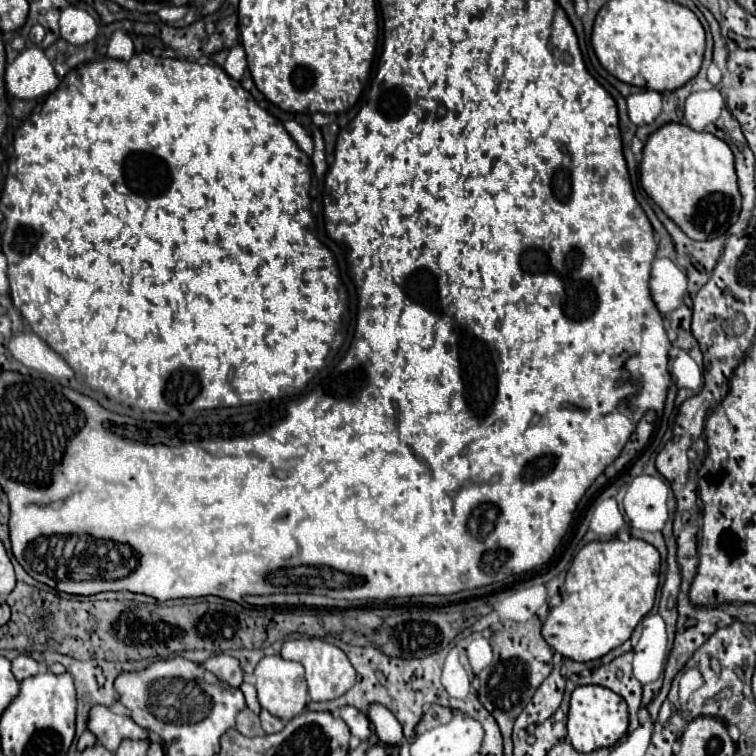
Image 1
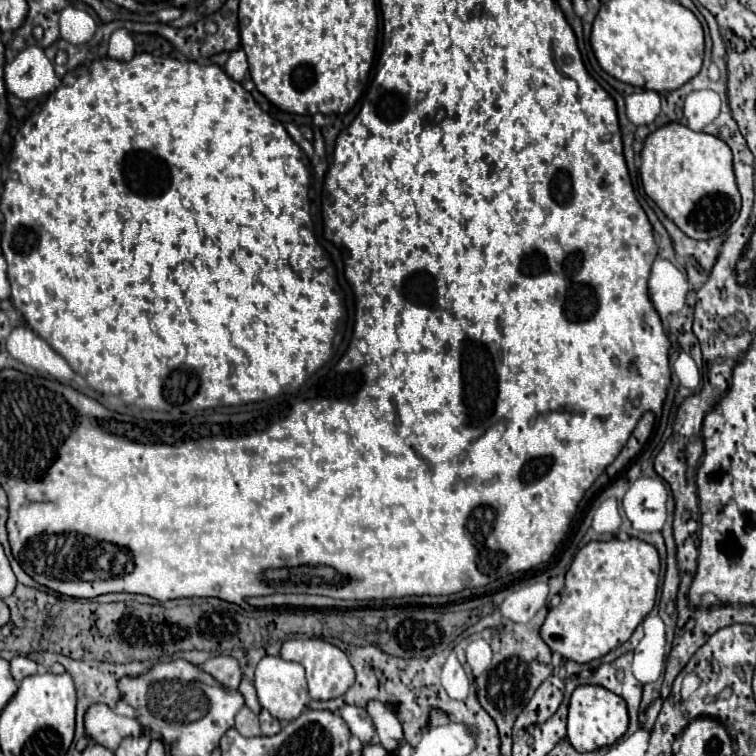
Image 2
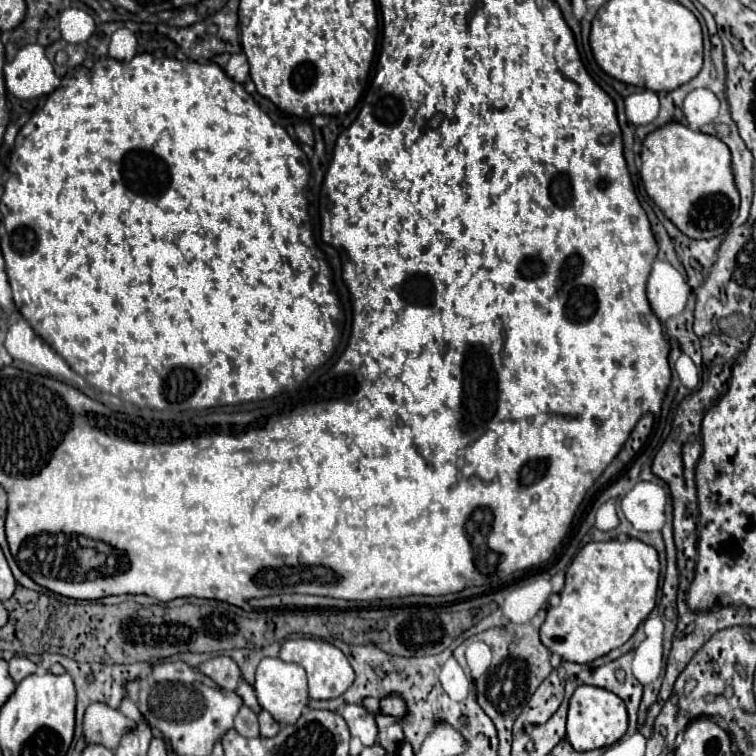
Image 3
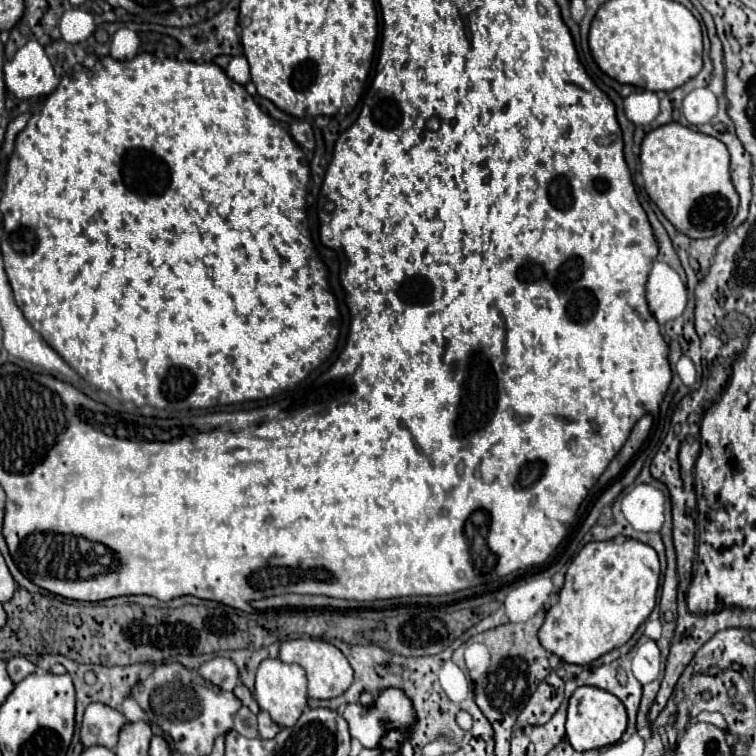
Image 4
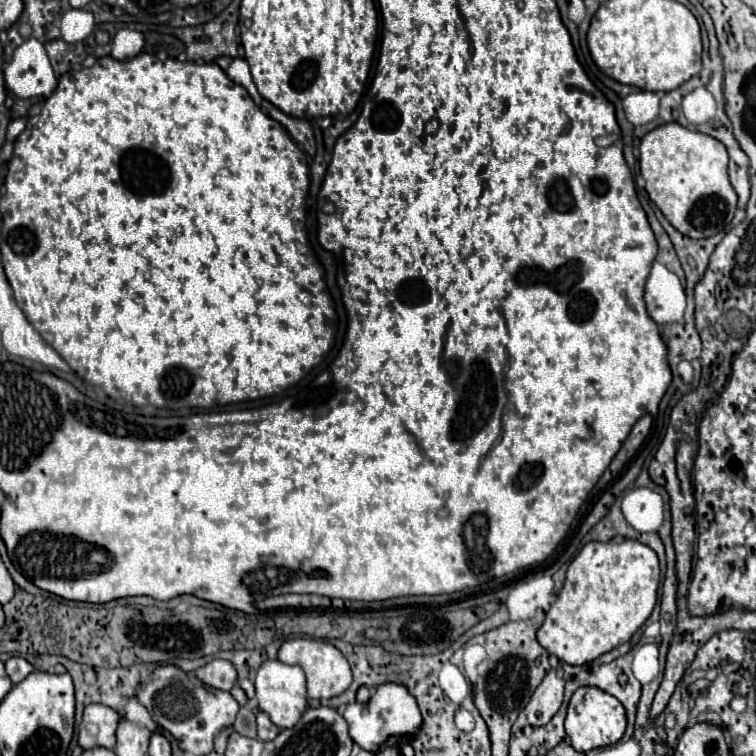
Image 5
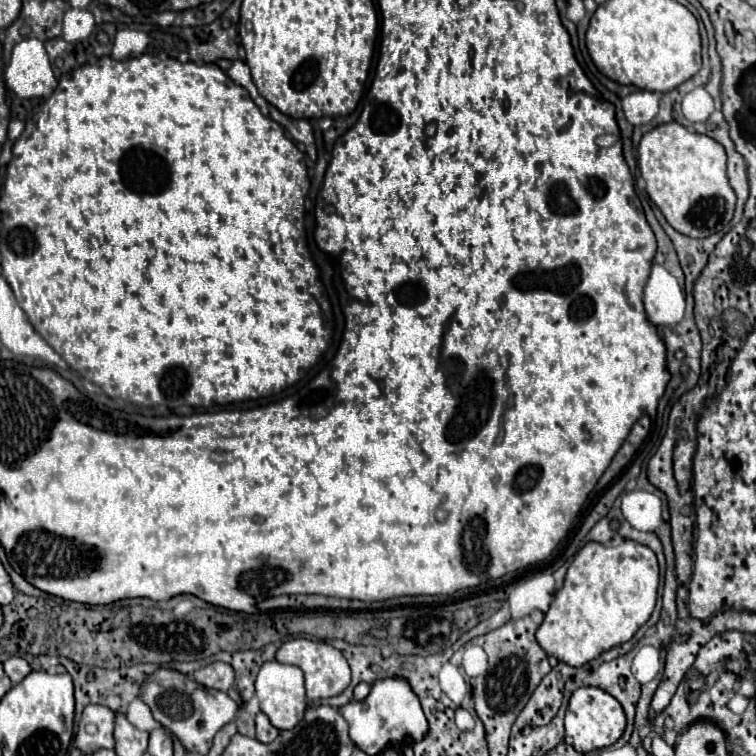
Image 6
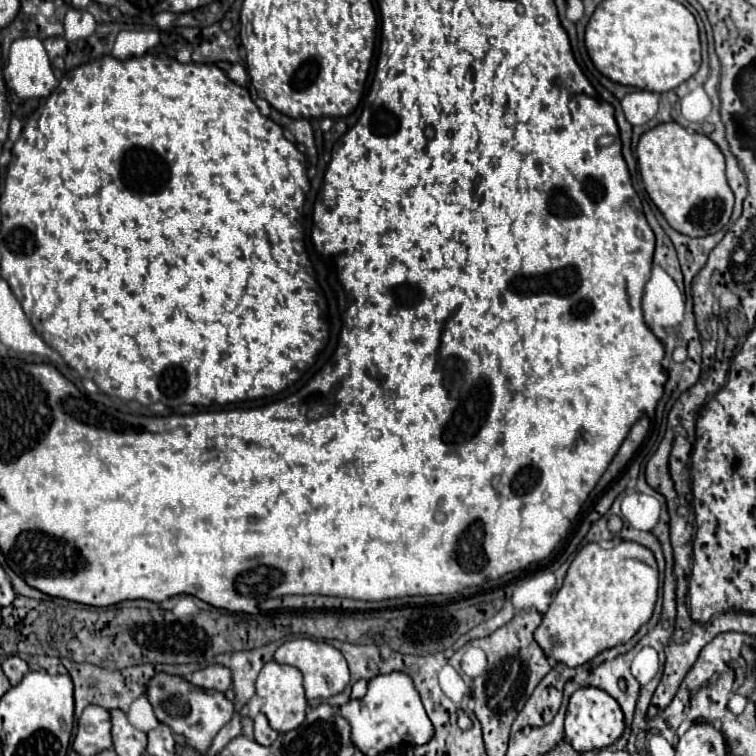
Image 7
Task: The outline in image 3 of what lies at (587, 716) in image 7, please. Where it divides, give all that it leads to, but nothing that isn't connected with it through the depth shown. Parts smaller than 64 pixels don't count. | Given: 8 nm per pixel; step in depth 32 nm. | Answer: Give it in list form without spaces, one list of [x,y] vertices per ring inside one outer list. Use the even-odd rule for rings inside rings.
[[[578,686],[570,698],[568,706],[568,740],[574,750],[586,752],[596,748],[606,748],[616,744],[628,728],[626,704],[614,694],[598,686]]]

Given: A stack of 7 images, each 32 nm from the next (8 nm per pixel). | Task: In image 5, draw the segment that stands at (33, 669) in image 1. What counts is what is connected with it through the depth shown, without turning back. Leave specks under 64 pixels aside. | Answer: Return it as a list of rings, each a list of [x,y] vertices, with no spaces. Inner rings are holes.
[[[12,656],[12,658],[6,660],[6,672],[8,672],[12,684],[22,682],[22,680],[24,680],[28,674],[32,674],[34,670],[36,670],[36,668],[34,668],[28,660],[24,660],[24,658],[20,658],[20,656]]]

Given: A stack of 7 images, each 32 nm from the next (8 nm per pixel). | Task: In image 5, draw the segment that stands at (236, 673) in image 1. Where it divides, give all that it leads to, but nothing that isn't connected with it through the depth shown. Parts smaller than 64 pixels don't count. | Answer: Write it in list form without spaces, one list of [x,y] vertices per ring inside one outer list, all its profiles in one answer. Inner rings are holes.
[[[220,658],[198,668],[196,676],[200,676],[200,680],[204,680],[208,686],[218,688],[218,690],[232,690],[232,686],[238,680],[234,664],[228,660],[220,660]]]

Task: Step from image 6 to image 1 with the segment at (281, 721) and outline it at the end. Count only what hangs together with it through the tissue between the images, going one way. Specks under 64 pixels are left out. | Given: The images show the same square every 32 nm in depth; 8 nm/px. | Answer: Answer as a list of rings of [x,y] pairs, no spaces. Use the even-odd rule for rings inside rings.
[[[278,654],[276,656],[264,656],[264,660],[258,662],[258,666],[254,670],[254,676],[256,676],[260,706],[266,708],[268,712],[272,712],[274,716],[288,722],[306,708],[308,688],[306,688],[306,678],[304,678],[304,666],[300,662],[284,660]]]

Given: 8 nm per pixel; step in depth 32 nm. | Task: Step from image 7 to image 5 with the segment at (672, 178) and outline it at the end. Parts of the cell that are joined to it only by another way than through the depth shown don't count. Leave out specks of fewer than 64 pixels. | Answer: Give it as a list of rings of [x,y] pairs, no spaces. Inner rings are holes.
[[[668,122],[642,138],[638,162],[650,200],[678,232],[690,238],[710,238],[730,226],[738,196],[728,178],[728,152],[722,142]]]

